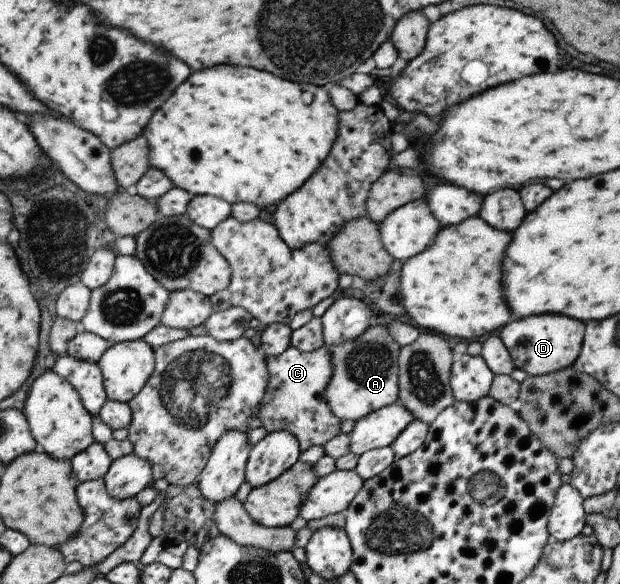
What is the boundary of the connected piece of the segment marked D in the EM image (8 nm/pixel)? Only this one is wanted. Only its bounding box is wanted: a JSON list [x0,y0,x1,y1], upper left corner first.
[499,313,584,376]

